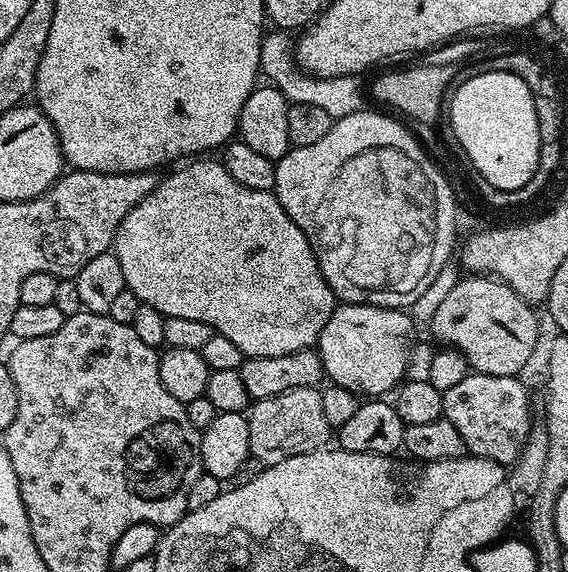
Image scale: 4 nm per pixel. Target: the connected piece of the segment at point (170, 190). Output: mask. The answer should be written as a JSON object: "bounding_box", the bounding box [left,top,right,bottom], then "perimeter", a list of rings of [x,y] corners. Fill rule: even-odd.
{"bounding_box":[111,156,339,358],"perimeter":[[[205,156],[200,160],[190,161],[193,162],[190,166],[185,166],[182,170],[167,175],[166,178],[162,177],[156,188],[146,198],[139,200],[139,204],[135,204],[135,208],[131,208],[127,216],[123,216],[123,224],[119,224],[111,250],[117,255],[119,264],[123,268],[125,288],[135,292],[142,306],[155,308],[155,312],[159,312],[166,319],[180,316],[187,320],[199,320],[199,324],[207,324],[216,333],[227,336],[227,340],[232,340],[246,358],[287,356],[291,352],[316,347],[317,338],[323,332],[323,324],[327,324],[327,320],[337,309],[339,300],[331,292],[327,280],[323,280],[323,272],[319,268],[319,260],[315,256],[313,246],[299,228],[299,224],[295,224],[295,220],[287,216],[287,212],[279,204],[276,193],[243,188],[243,184],[239,184],[239,180],[235,180],[235,176],[227,172],[224,161],[212,162],[209,158],[212,157]]]}

